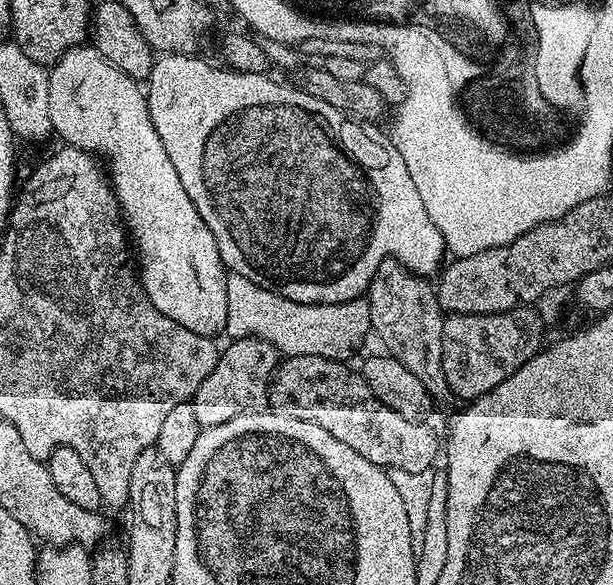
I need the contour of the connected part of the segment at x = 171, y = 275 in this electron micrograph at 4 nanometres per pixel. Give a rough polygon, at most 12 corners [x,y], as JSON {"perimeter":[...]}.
{"perimeter":[[94,47],[49,69],[64,146],[107,157],[153,307],[210,338],[229,277],[140,82]]}

